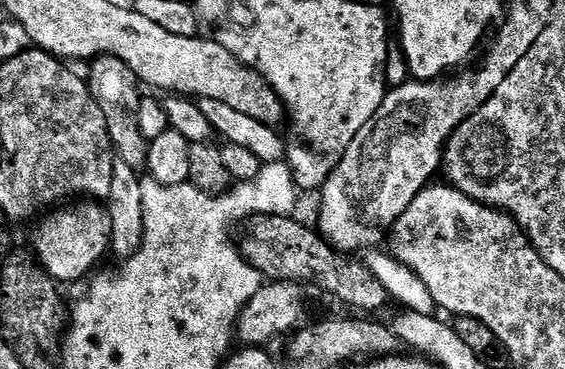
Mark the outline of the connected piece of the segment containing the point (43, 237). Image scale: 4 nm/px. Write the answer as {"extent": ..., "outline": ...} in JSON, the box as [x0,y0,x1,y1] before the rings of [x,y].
{"extent":[34,201,109,282],"outline":[[[97,201],[71,203],[51,211],[42,220],[34,240],[34,254],[42,269],[56,282],[74,282],[82,277],[85,279],[96,268],[95,264],[109,251],[109,211]]]}

